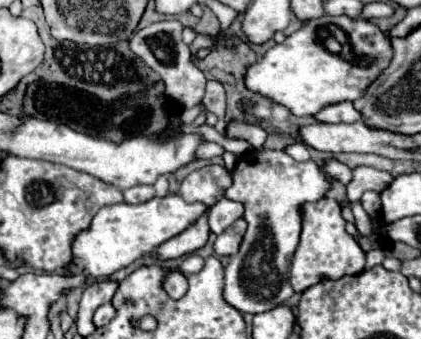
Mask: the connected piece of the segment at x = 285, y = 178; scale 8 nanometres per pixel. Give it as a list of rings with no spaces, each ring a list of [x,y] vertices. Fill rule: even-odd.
[[[253,149],[235,167],[231,171],[233,183],[225,191],[225,197],[243,203],[247,231],[239,253],[225,267],[223,297],[237,311],[255,315],[281,305],[293,295],[287,275],[303,229],[303,203],[323,199],[331,189],[331,179],[315,161],[297,163],[287,153],[271,149]]]

